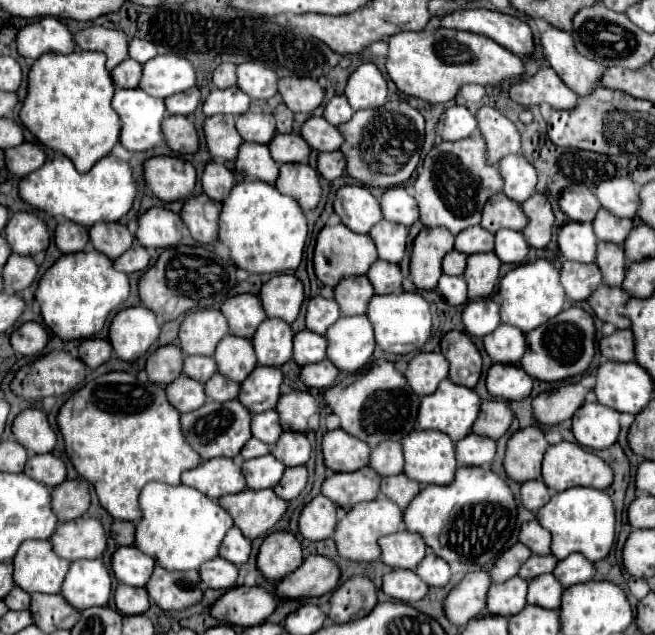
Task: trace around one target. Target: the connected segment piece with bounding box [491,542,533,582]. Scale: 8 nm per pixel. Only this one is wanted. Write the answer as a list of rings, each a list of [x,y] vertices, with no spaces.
[[[515,544],[515,546],[511,546],[497,562],[495,562],[495,566],[493,566],[493,570],[491,570],[491,578],[493,578],[493,582],[505,582],[505,580],[509,580],[509,578],[513,578],[517,572],[519,572],[519,568],[527,562],[527,558],[531,556],[533,552],[525,546],[525,544]]]

